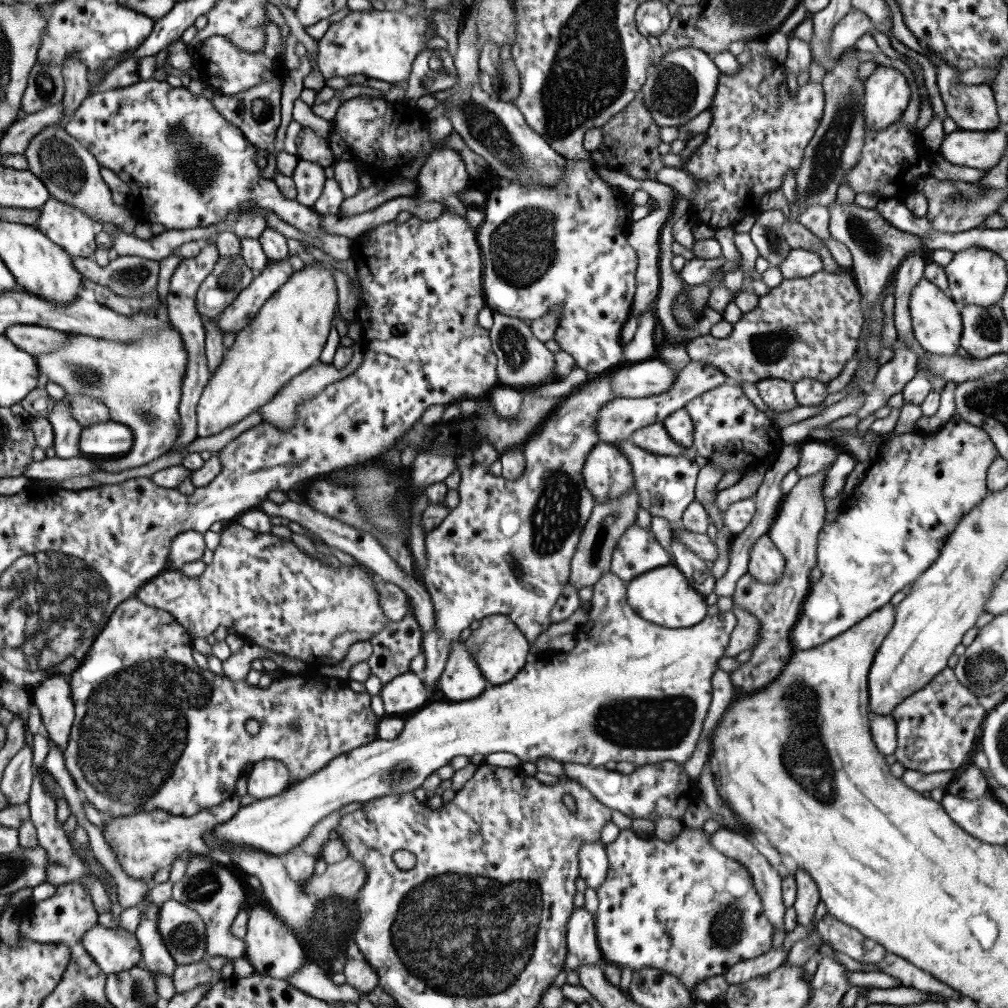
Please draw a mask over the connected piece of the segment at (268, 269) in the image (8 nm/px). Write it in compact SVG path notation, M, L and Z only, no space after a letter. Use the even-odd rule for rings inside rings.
M287 258L279 261L268 260L265 268L259 275L254 275L250 284L239 292L233 302L226 306L221 314L213 317L221 333L232 331L237 334L237 331L248 324L267 298L289 280L293 272Z

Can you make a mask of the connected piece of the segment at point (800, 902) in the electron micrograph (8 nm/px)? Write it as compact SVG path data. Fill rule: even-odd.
M795 866L793 869L796 895L792 907L796 912L796 922L806 928L813 928L815 923L814 910L820 900L818 888L807 872Z

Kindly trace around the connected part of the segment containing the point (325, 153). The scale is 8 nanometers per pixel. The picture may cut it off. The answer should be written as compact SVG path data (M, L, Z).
M301 126L295 145L298 159L318 163L322 167L331 165L335 160L327 140L315 135L311 127Z

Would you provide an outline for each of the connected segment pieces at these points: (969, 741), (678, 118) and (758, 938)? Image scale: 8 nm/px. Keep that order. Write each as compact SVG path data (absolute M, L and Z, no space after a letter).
M945 667L917 692L907 695L893 707L891 717L896 726L896 748L893 752L903 769L919 773L954 771L961 768L969 750L973 748L986 715L983 707L954 675Z
M691 47L677 48L650 64L637 95L658 127L681 126L708 108L716 92L718 74L711 57L705 52Z
M687 827L681 828L675 839L671 841L662 841L655 836L641 836L629 829L619 829L615 840L604 845L607 858L607 875L597 887L596 896L598 900L597 911L595 911L595 934L597 936L597 944L599 952L601 952L603 964L611 964L619 968L629 968L632 973L641 969L655 969L658 972L669 974L689 992L693 1004L698 1003L694 989L707 978L725 975L729 967L733 967L742 960L749 960L759 956L761 953L769 951L773 940L773 925L767 921L767 917L763 915L763 907L759 900L757 891L751 883L751 875L749 871L741 865L741 863L726 857L723 853L717 851L715 847L707 841L707 833L703 829L692 829Z

